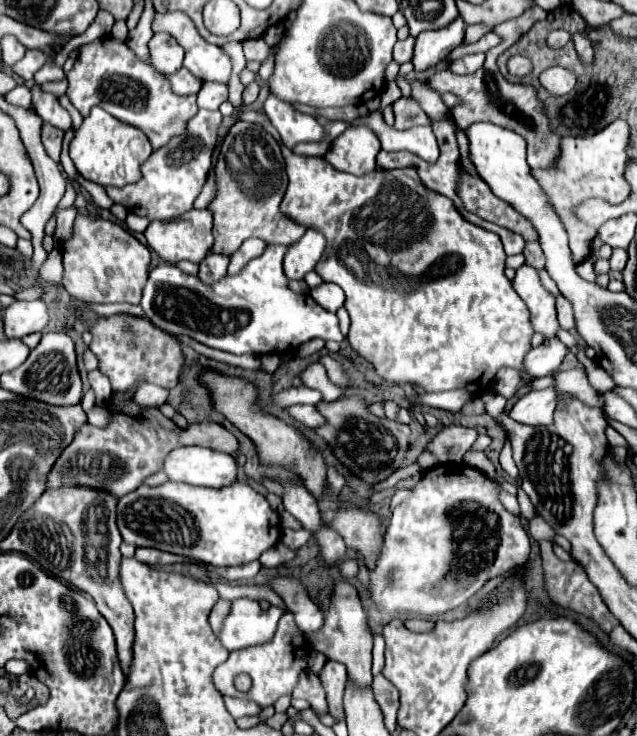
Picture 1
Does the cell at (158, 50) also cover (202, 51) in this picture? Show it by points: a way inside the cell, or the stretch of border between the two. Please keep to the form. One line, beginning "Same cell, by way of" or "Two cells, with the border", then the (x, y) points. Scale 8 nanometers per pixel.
Two cells, with the border (154, 34), (158, 32), (165, 32), (171, 35), (172, 38), (175, 38), (177, 40), (177, 43), (179, 43), (179, 45), (184, 49), (184, 66)

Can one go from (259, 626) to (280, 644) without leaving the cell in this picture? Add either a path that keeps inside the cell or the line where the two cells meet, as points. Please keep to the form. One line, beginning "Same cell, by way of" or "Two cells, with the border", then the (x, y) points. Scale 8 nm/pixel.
Two cells, with the border (230, 652), (270, 643), (271, 639), (275, 636), (279, 621), (284, 612)

